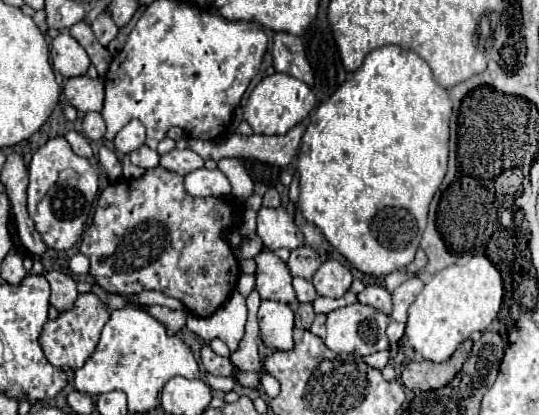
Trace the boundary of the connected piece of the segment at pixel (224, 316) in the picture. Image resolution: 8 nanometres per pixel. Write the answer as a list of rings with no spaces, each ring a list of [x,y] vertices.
[[[238,291],[208,319],[188,315],[186,329],[196,333],[206,342],[219,338],[226,341],[231,353],[237,350],[246,324],[246,299]]]

